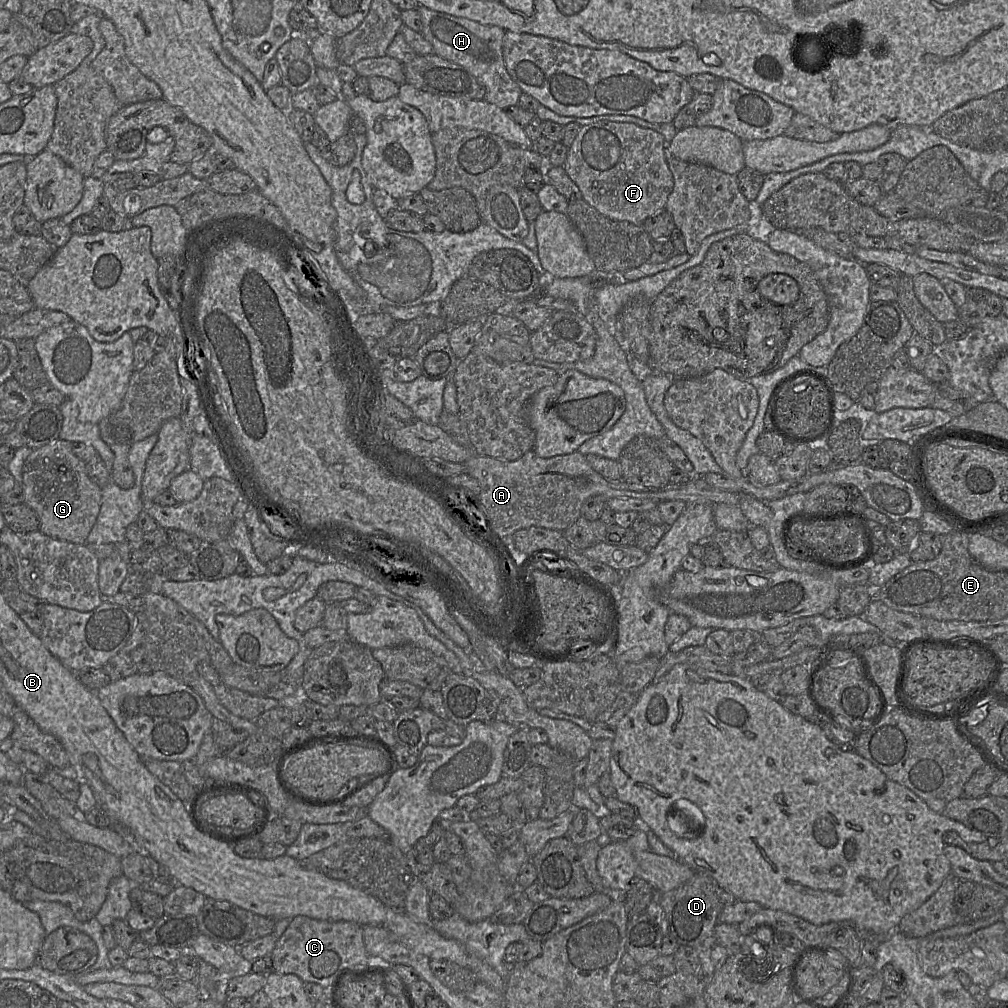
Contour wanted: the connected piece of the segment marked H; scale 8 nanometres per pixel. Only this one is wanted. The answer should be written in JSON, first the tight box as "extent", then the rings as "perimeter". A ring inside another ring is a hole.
{"extent":[416,6,523,109],"perimeter":[[[424,6],[416,8],[421,16],[423,36],[432,44],[434,54],[462,66],[484,87],[484,100],[507,109],[518,105],[523,91],[509,75],[503,56],[505,30],[498,26],[431,10]]]}

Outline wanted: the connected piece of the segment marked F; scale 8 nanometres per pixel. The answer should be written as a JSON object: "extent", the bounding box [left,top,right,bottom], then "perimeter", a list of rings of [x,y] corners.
{"extent":[563,120,674,225],"perimeter":[[[601,120],[582,126],[568,147],[563,169],[589,205],[609,219],[634,225],[642,225],[650,216],[665,210],[674,186],[664,155],[664,137],[629,122]]]}

